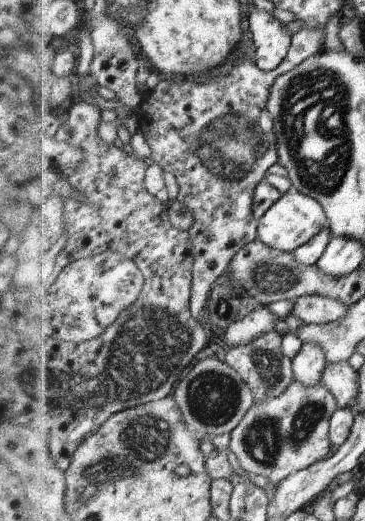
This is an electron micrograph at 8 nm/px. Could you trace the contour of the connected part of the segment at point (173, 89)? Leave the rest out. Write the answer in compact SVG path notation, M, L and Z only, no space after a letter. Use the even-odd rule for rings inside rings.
M302 28L293 34L292 46L283 65L275 71L259 69L249 57L237 61L233 73L223 77L213 77L209 81L197 81L187 77L179 81L176 77L163 77L157 87L147 92L139 113L141 132L145 133L152 149L155 163L165 171L172 172L180 186L178 199L181 199L193 213L195 225L189 229L195 243L194 287L192 312L197 319L207 314L214 286L224 279L241 249L260 237L260 220L255 215L257 188L268 174L269 169L279 162L279 139L276 132L276 119L269 111L269 100L275 83L281 75L297 67L307 57L315 55L324 47L326 31L323 29Z

